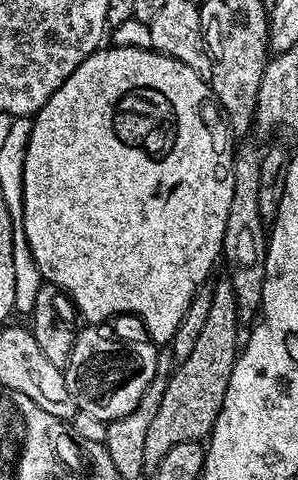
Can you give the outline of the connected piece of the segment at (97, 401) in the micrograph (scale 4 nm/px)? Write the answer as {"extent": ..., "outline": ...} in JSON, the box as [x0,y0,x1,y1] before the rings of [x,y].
{"extent":[63,322,158,422],"outline":[[[107,322],[85,326],[78,331],[77,341],[71,350],[71,358],[63,369],[67,390],[71,390],[71,398],[78,412],[86,412],[92,417],[110,422],[120,420],[131,414],[151,383],[155,375],[158,345],[152,340],[148,342],[131,342],[125,348],[117,344],[113,354],[113,340],[107,334]]]}

